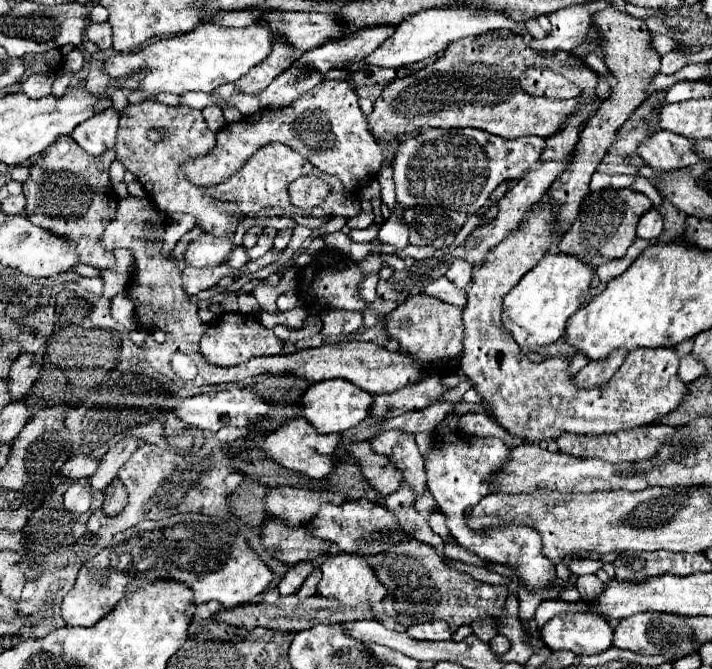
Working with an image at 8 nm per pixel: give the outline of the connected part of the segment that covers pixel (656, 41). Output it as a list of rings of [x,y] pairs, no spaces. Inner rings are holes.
[[[652,34],[650,36],[650,48],[656,52],[656,54],[660,54],[660,56],[664,56],[666,52],[670,52],[670,50],[674,50],[678,44],[672,40],[672,38],[668,38],[668,36],[664,36],[664,34]]]

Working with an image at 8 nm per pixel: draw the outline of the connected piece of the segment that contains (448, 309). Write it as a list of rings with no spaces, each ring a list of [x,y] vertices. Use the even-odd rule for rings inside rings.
[[[416,294],[406,298],[384,318],[384,330],[390,340],[398,342],[402,352],[414,356],[422,364],[442,358],[456,358],[462,354],[462,308],[450,306],[434,296]]]

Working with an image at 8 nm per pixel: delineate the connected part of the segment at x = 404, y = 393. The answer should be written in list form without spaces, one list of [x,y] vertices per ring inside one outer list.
[[[426,376],[424,380],[418,380],[408,388],[390,392],[388,396],[374,396],[372,414],[376,418],[386,418],[388,412],[402,414],[402,412],[426,408],[428,404],[436,402],[442,396],[442,392],[448,390],[440,384],[440,380],[442,380],[440,376]]]

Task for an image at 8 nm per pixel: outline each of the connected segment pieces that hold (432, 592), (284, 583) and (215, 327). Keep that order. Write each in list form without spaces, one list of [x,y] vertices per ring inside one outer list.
[[[414,538],[400,542],[388,552],[366,556],[368,564],[376,572],[380,584],[384,584],[388,596],[384,598],[384,610],[398,624],[422,624],[426,620],[444,620],[456,632],[460,626],[470,626],[474,620],[492,616],[498,620],[502,616],[508,588],[506,586],[488,586],[474,580],[470,574],[458,572],[442,562],[436,550]]]
[[[300,562],[296,566],[290,566],[290,570],[286,572],[286,576],[280,580],[278,584],[278,592],[280,596],[288,596],[288,594],[296,594],[298,588],[302,586],[302,582],[306,580],[306,576],[312,572],[312,564],[310,562]]]
[[[226,312],[226,314],[222,314],[218,320],[214,320],[212,324],[206,326],[204,336],[200,340],[202,356],[210,364],[222,366],[222,368],[244,364],[244,362],[248,362],[250,358],[256,358],[256,356],[282,354],[282,350],[284,350],[284,344],[272,334],[272,330],[264,328],[258,322],[258,316],[244,314],[244,312]]]

